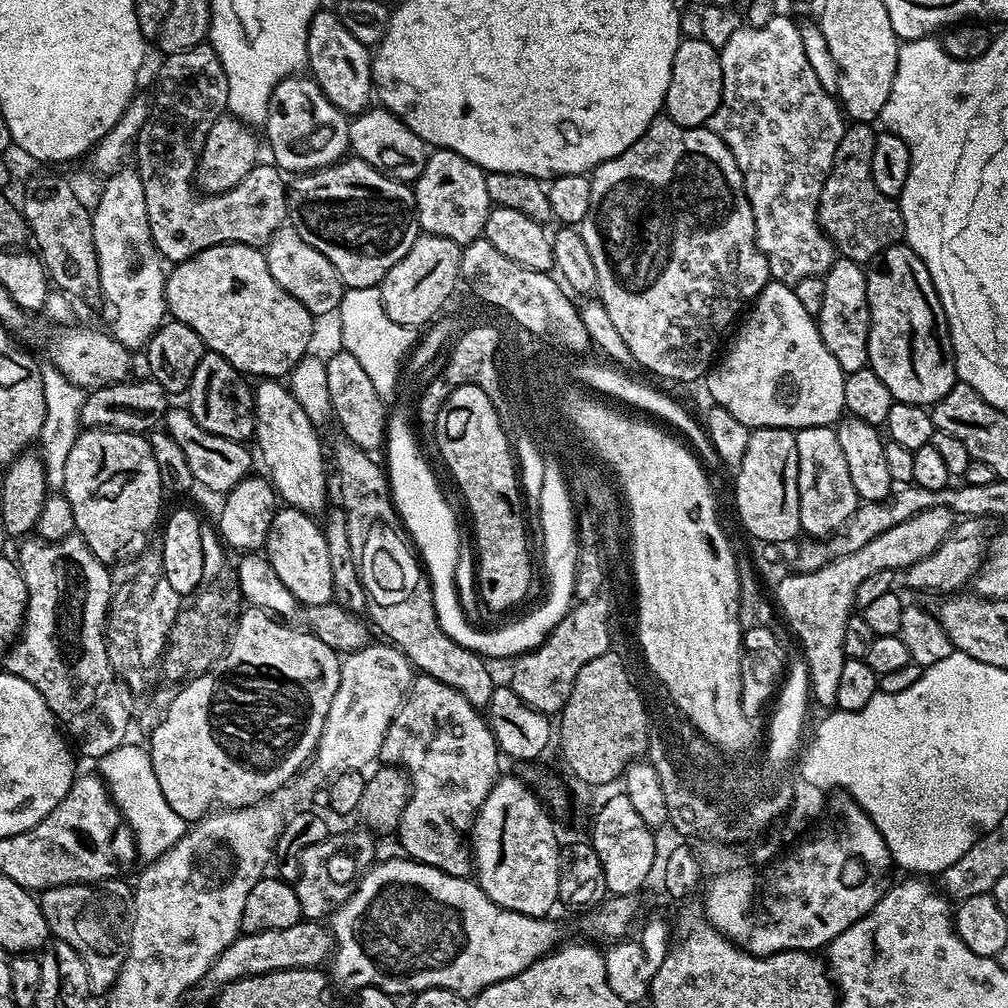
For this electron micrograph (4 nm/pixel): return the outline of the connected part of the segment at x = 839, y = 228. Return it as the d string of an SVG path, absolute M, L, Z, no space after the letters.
M849 123L842 134L842 142L838 142L838 150L834 150L834 162L830 166L830 174L822 186L818 214L820 226L832 242L832 247L843 259L852 260L861 266L867 265L882 250L901 243L904 240L904 223L900 206L896 200L886 198L878 186L874 186L874 174L870 174L870 158L874 155L874 142L878 135L872 124Z

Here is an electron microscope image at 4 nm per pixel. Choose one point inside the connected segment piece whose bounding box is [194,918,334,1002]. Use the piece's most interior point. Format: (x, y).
(306, 944)

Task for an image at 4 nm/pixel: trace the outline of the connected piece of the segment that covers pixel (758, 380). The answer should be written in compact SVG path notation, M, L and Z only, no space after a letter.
M775 282L767 284L756 295L735 332L736 337L733 338L728 353L725 356L723 353L719 357L718 363L706 376L708 392L712 395L711 403L715 407L730 410L730 414L734 414L738 422L751 429L799 430L810 426L830 426L841 419L845 413L846 373L835 361L834 354L826 349L826 344L821 340L817 321L810 314L806 314L802 302L798 302L798 294L793 285Z

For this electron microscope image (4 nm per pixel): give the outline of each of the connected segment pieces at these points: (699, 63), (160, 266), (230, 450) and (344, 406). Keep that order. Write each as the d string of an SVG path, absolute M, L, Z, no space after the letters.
M681 39L678 50L674 50L674 66L670 70L670 86L666 90L664 99L663 111L666 113L667 119L674 121L678 126L703 128L711 121L714 110L718 110L720 104L722 104L722 62L719 51L705 40Z
M122 166L103 183L104 189L91 214L100 275L99 299L104 300L104 320L108 323L106 331L126 349L143 349L168 316L164 293L166 264L150 234L146 190L142 190L142 178L135 167Z
M169 407L168 415L162 421L163 427L178 442L182 454L186 454L186 463L190 465L190 474L197 485L209 488L212 492L227 494L238 482L242 482L253 471L252 456L245 445L238 440L218 438L210 430L202 430L198 422L188 413L187 407Z
M337 350L332 357L324 360L326 366L326 390L330 390L330 406L334 420L344 427L343 435L354 446L369 454L383 449L388 431L384 429L383 396L374 390L374 382L366 374L366 369L358 363L354 354Z

